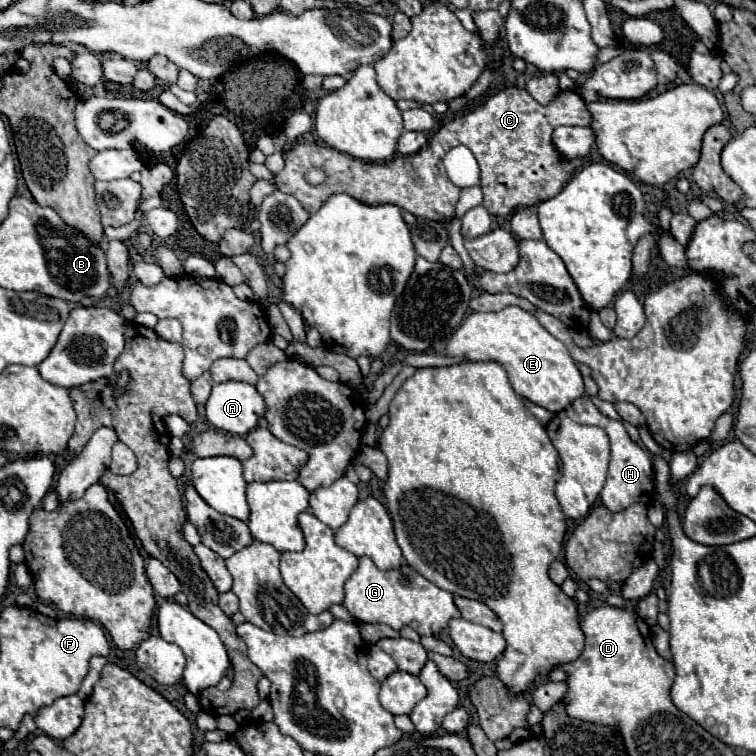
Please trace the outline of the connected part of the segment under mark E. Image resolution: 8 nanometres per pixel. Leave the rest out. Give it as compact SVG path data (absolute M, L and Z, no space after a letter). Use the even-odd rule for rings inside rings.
M505 307L497 313L471 313L461 323L461 327L451 335L445 353L449 357L463 357L469 361L495 361L495 363L503 365L515 393L551 413L559 413L559 411L567 409L575 399L579 399L585 393L583 377L581 377L579 369L575 367L575 361L571 359L567 347L559 339L555 339L545 327L541 327L533 315L529 315L527 311L523 311L519 307Z

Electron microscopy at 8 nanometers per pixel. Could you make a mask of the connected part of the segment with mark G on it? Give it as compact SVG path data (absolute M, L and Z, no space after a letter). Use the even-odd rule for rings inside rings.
M369 557L359 559L357 571L345 583L343 607L361 623L385 623L397 631L409 625L419 635L437 635L447 627L449 619L461 615L453 603L453 595L427 581L413 567L403 565L399 569L381 571Z

